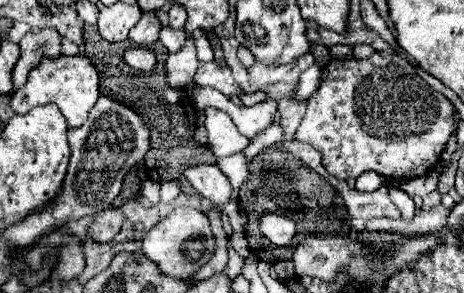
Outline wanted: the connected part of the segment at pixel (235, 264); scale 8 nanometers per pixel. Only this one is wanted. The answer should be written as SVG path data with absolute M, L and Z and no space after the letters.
M228 247L228 253L230 253L230 261L228 261L228 265L226 265L224 271L228 271L230 277L236 277L236 275L242 273L242 263L244 263L244 259L242 259L232 247Z

